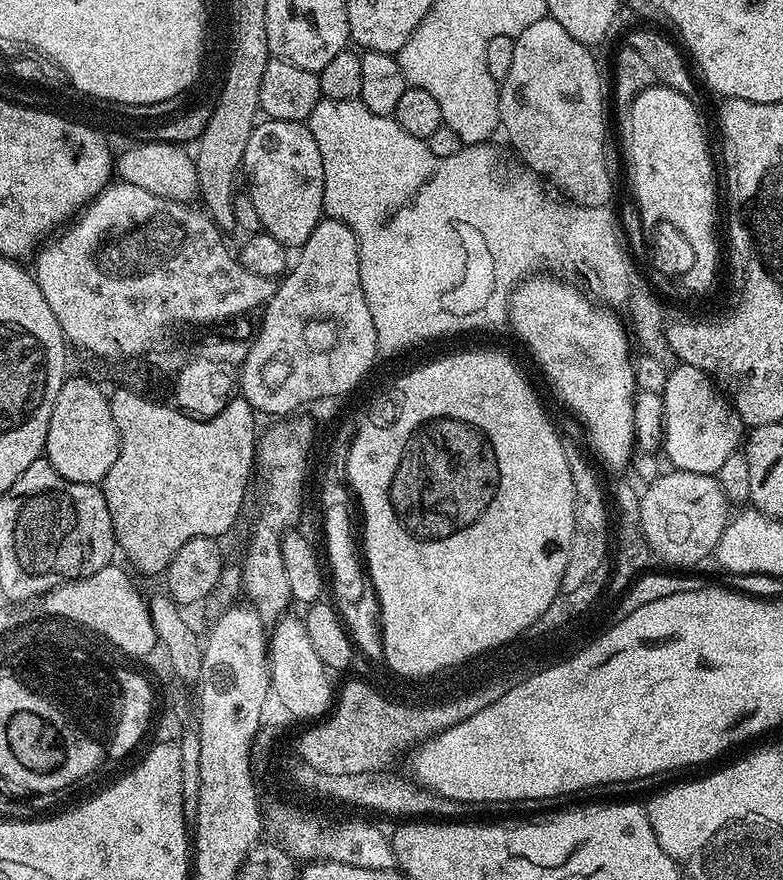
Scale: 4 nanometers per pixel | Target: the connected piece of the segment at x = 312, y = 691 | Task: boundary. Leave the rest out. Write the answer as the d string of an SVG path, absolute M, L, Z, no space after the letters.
M285 614L275 621L270 628L270 637L267 639L268 645L268 679L270 689L279 695L283 705L290 710L293 721L308 720L307 722L316 722L329 715L330 709L334 704L334 688L332 692L332 680L330 670L318 658L314 651L313 644L310 643L310 634L306 634L306 626L299 615L291 616Z

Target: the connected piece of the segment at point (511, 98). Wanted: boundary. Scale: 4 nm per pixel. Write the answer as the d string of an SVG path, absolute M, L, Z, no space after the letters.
M545 18L526 26L522 34L514 37L514 63L498 88L500 122L502 132L508 135L509 142L531 171L553 189L561 188L565 192L561 193L571 203L584 208L603 208L612 196L612 176L608 173L608 156L604 153L604 143L608 140L604 88L600 85L600 68L592 52L589 45L570 38L570 34L566 34L554 19Z

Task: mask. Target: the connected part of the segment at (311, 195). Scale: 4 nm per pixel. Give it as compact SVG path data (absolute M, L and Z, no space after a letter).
M261 119L246 142L242 168L248 171L246 193L258 210L261 229L278 238L285 248L299 249L324 216L322 154L318 154L318 142L314 142L307 123Z

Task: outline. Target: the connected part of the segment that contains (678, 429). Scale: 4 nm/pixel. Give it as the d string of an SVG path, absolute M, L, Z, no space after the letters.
M677 363L666 378L663 393L664 400L664 440L662 452L668 455L668 460L677 472L693 472L694 474L713 475L741 447L746 436L746 426L742 418L732 407L731 400L718 387L711 376L689 364Z

